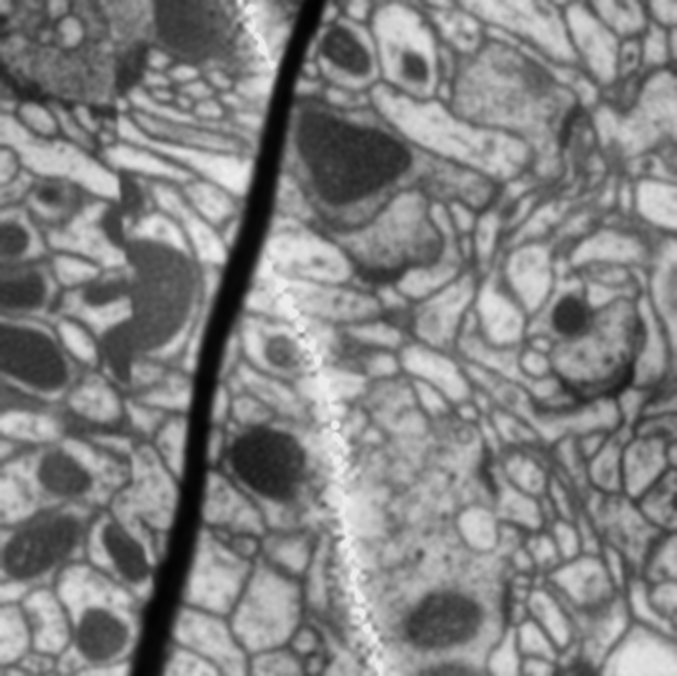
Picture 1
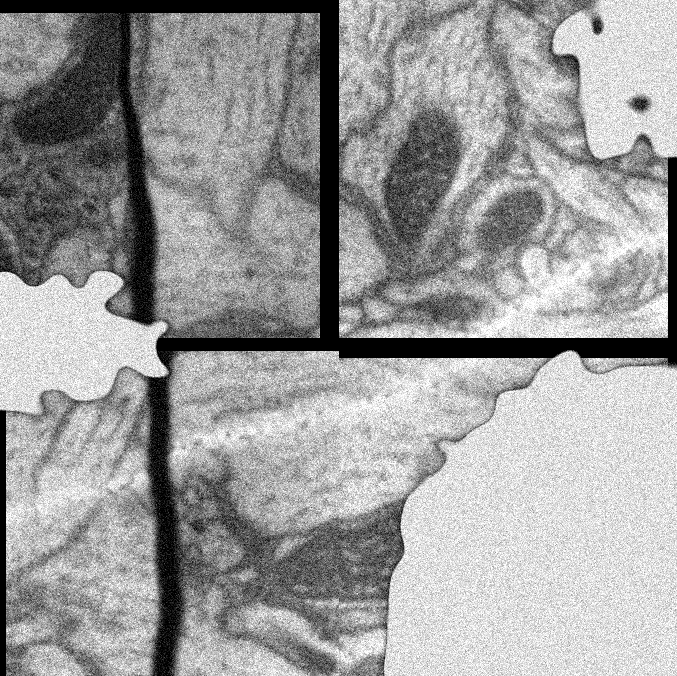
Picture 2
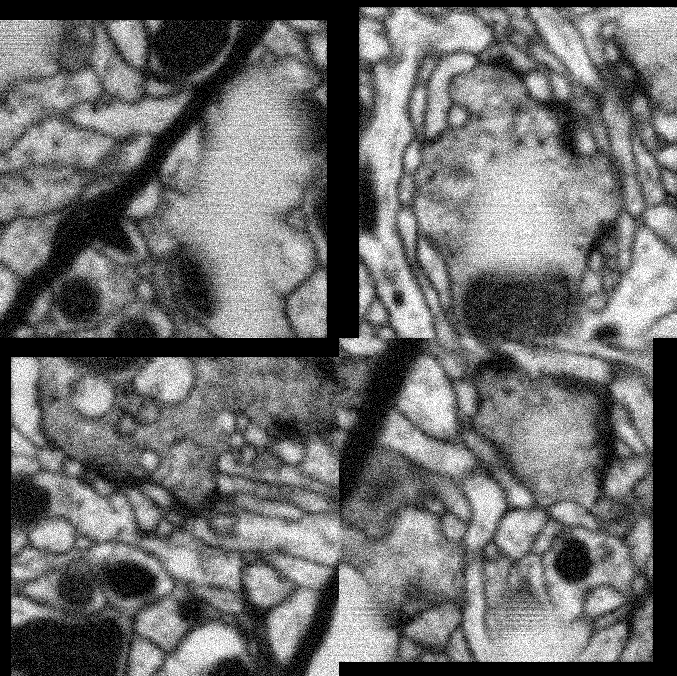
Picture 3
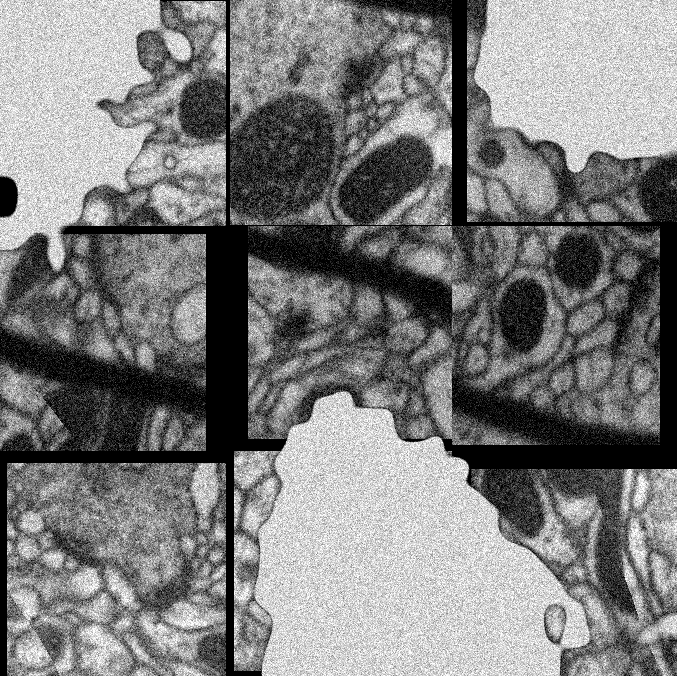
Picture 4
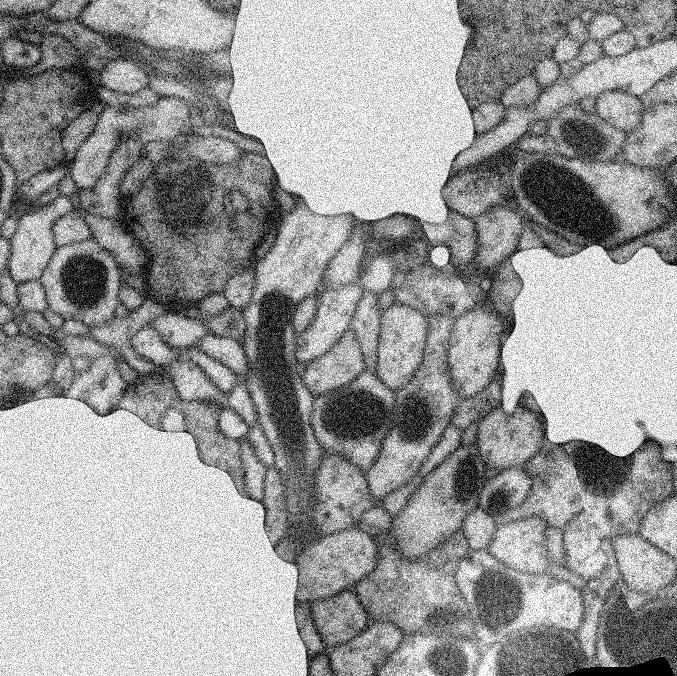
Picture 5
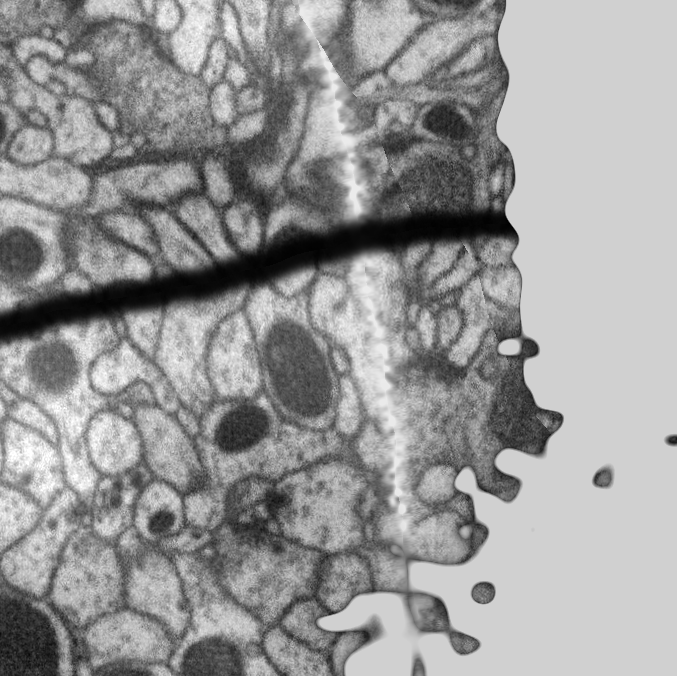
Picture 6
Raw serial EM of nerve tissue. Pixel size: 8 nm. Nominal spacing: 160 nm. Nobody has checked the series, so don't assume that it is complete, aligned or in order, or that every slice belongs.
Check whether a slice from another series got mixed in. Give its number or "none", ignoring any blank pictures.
2

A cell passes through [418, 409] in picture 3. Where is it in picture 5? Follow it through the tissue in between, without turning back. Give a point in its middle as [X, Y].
[169, 117]

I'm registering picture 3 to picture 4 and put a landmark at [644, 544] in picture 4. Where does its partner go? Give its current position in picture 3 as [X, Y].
[409, 212]

